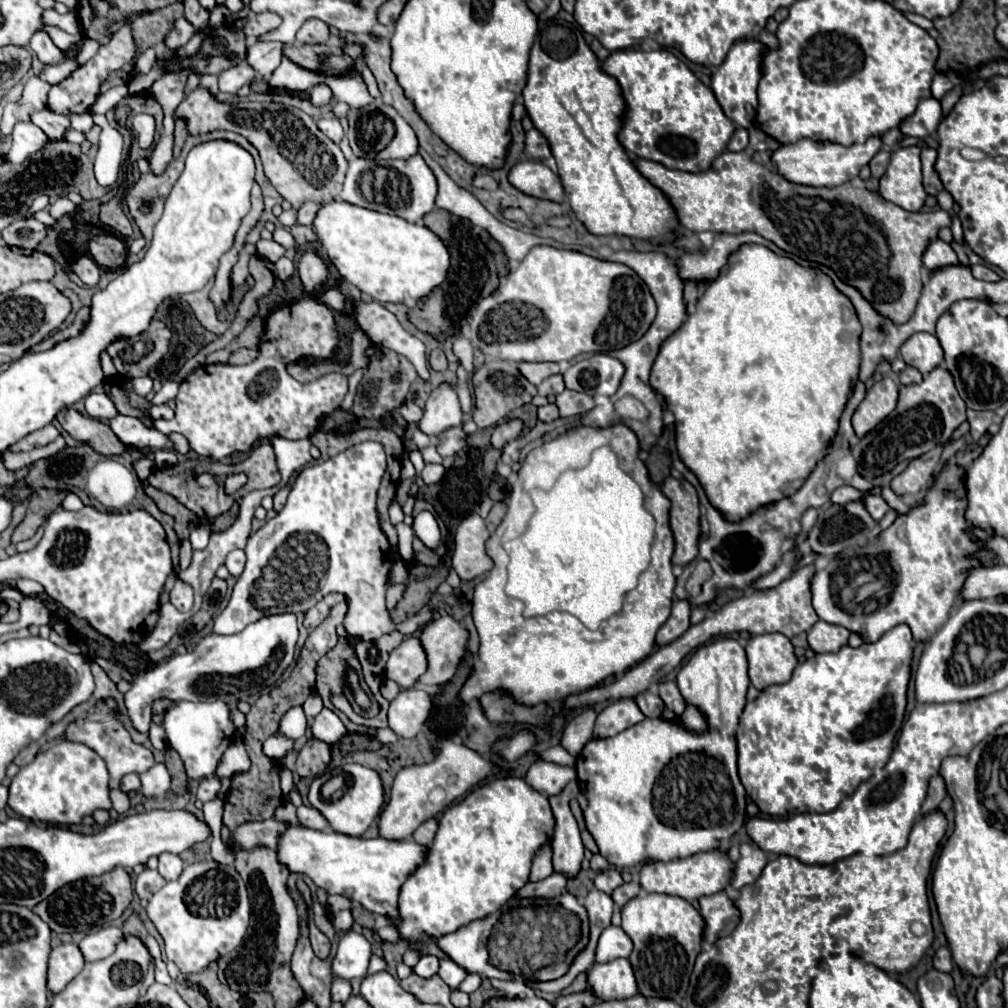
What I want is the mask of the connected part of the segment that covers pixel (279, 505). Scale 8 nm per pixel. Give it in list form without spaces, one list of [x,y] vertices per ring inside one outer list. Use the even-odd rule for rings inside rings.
[[[292,476],[292,480],[288,482],[288,486],[280,488],[280,490],[274,494],[274,510],[276,510],[276,512],[280,512],[280,510],[284,508],[284,504],[286,504],[286,498],[288,498],[288,492],[290,492],[290,486],[292,486],[292,482],[294,482],[294,476]]]

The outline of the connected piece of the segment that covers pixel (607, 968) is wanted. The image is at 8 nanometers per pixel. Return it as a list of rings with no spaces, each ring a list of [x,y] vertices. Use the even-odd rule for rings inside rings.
[[[626,958],[594,964],[588,972],[588,988],[600,1000],[622,1000],[638,994],[632,966]]]

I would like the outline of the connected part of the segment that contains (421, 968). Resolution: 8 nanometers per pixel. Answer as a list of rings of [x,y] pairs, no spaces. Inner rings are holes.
[[[422,956],[414,968],[414,972],[422,978],[430,978],[438,972],[438,958],[436,956]]]

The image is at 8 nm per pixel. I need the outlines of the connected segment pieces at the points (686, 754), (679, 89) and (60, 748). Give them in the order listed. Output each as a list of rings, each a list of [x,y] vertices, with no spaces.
[[[646,718],[612,738],[590,740],[584,746],[584,750],[580,752],[580,756],[576,758],[576,776],[578,776],[582,794],[588,798],[588,808],[584,812],[586,828],[594,836],[596,844],[600,848],[600,854],[616,868],[632,868],[640,862],[646,862],[646,858],[666,862],[666,860],[676,860],[676,858],[688,858],[698,852],[722,850],[728,844],[728,840],[744,826],[744,820],[746,820],[746,792],[744,792],[744,786],[740,784],[738,770],[736,770],[736,740],[732,736],[720,736],[718,732],[692,734],[692,732],[684,730],[678,722],[668,722],[662,718]]]
[[[664,48],[652,52],[620,50],[614,52],[602,68],[622,86],[626,116],[618,140],[634,158],[660,162],[674,170],[700,172],[708,170],[714,158],[726,150],[734,132],[732,120],[724,116],[712,90],[672,52]]]
[[[60,742],[38,754],[30,764],[22,766],[12,778],[8,806],[22,818],[52,824],[80,824],[94,810],[110,810],[108,768],[104,760],[84,744]]]

